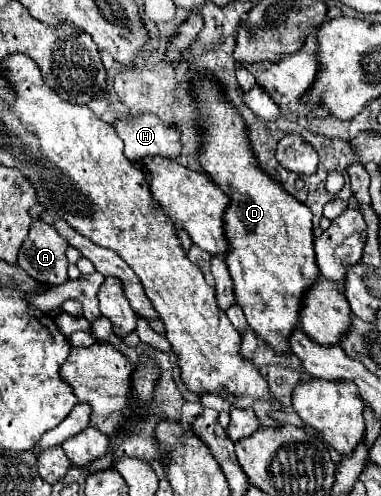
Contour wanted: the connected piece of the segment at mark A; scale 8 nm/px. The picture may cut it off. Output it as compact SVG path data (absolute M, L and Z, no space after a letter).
M36 219L22 243L18 265L38 281L62 285L68 281L68 243L56 233L52 225Z

